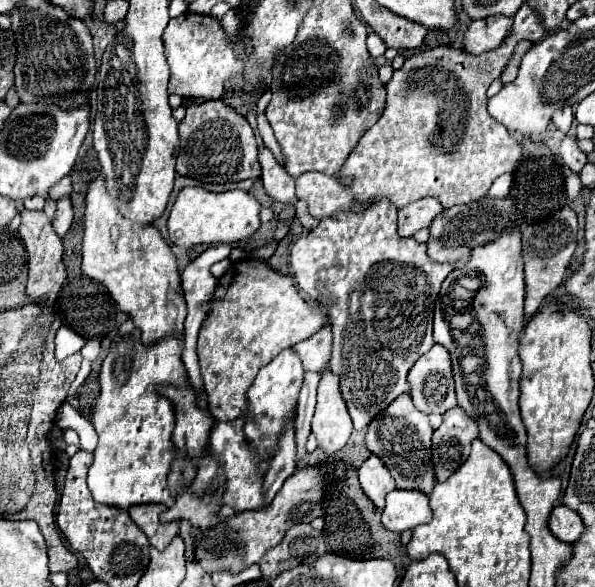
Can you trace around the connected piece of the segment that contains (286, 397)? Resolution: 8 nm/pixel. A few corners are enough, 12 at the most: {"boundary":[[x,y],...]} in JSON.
{"boundary":[[285,348],[259,370],[243,412],[251,442],[275,434],[295,410],[303,366]]}

